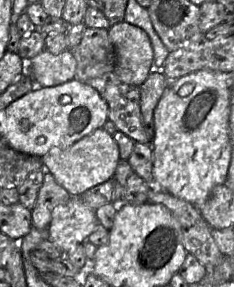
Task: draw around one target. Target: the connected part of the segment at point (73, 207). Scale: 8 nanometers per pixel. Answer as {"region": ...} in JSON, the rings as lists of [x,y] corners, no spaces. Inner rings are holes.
{"region":[[[72,196],[52,211],[51,221],[47,226],[49,239],[65,254],[85,243],[97,223],[94,210],[80,196]]]}

